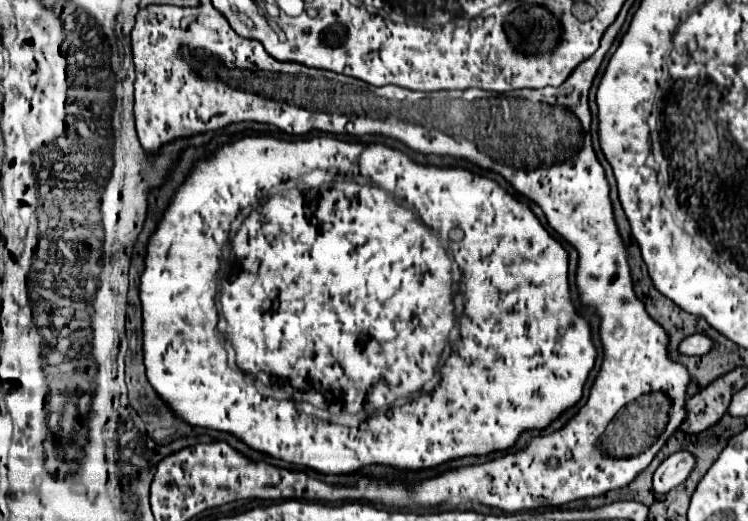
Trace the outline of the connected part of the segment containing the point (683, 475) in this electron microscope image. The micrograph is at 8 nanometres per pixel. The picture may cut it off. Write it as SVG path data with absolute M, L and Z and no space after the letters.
M675 452L671 454L667 460L663 460L663 464L657 468L655 476L653 476L653 488L655 492L669 492L673 488L677 488L679 484L683 484L689 478L689 472L693 472L697 460L691 452Z

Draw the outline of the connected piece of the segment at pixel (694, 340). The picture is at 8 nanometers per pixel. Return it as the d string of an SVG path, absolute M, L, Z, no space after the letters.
M693 334L693 336L685 338L679 346L679 350L689 356L703 356L705 352L709 352L709 348L713 348L713 342L705 334Z

